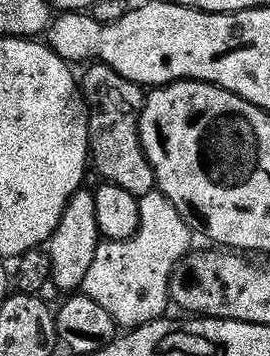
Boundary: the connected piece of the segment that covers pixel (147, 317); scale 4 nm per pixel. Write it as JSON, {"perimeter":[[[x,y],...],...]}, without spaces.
{"perimeter":[[[156,189],[142,196],[139,201],[141,209],[141,225],[132,239],[126,241],[100,242],[97,249],[97,257],[93,257],[93,265],[89,273],[85,273],[85,281],[81,288],[82,294],[88,295],[109,317],[113,317],[116,328],[134,329],[144,327],[153,321],[164,318],[168,314],[167,307],[172,306],[171,302],[171,274],[185,256],[191,254],[193,244],[193,232],[190,225],[177,213],[173,201],[165,198],[162,191]]]}

